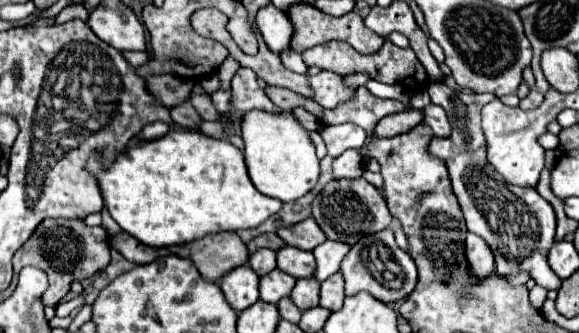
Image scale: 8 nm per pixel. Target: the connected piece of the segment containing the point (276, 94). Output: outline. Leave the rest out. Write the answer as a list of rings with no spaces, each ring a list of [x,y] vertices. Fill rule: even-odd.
[[[266,87],[266,95],[272,99],[272,103],[284,111],[288,109],[296,109],[296,107],[304,107],[306,111],[315,115],[318,119],[321,119],[324,108],[321,106],[321,111],[316,111],[314,107],[314,101],[312,99],[306,99],[304,95],[298,95],[286,87]]]

